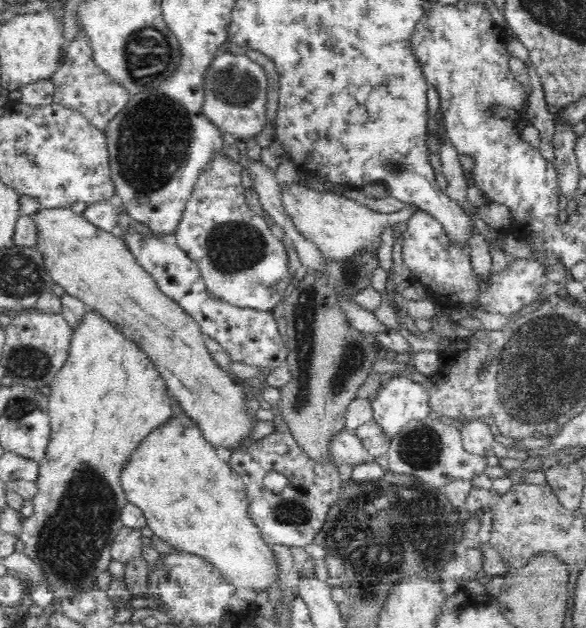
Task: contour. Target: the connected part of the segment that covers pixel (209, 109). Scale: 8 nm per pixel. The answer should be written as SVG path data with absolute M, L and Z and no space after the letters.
M226 52L214 58L206 72L206 102L204 112L220 131L228 132L238 140L249 140L266 128L266 100L268 100L268 76L264 68L246 54Z

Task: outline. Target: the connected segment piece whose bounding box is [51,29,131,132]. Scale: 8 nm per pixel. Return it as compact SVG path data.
M80 29L66 48L62 67L51 78L56 83L54 101L80 111L92 124L105 132L107 124L126 106L131 94L100 70L91 53L88 39Z

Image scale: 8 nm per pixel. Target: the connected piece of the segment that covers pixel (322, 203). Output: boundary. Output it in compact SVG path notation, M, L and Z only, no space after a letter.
M302 181L292 182L281 188L282 204L295 229L311 243L326 259L346 258L360 249L378 248L381 233L388 227L407 221L416 211L403 208L396 212L372 212L369 208L330 191L318 192Z

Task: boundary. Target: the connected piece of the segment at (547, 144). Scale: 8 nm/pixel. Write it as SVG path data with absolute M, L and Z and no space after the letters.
M530 60L527 62L527 74L532 88L532 92L527 100L527 120L540 131L540 137L542 137L542 144L539 147L540 153L542 153L546 160L554 163L554 160L556 160L556 149L553 145L555 115L548 111L548 104L545 99L540 75L538 75L534 63Z

